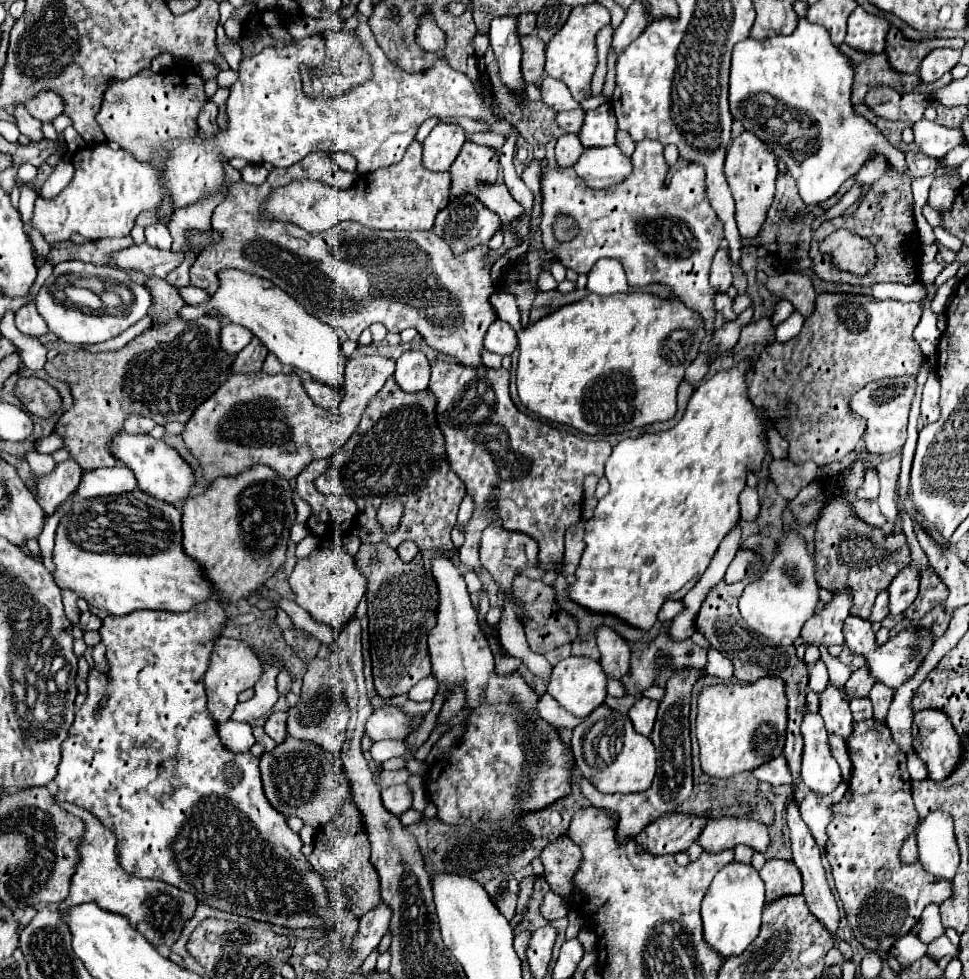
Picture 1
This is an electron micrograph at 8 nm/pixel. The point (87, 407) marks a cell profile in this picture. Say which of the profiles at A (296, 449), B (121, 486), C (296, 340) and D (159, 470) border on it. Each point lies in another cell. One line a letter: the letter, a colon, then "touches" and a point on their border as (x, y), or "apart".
A: touches (208, 398)
B: touches (101, 466)
C: touches (187, 320)
D: touches (110, 450)

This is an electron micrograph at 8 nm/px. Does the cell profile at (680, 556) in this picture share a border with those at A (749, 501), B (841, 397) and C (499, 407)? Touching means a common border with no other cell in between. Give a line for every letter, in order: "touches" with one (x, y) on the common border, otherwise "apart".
A: touches (738, 501)
B: touches (750, 400)
C: touches (606, 461)

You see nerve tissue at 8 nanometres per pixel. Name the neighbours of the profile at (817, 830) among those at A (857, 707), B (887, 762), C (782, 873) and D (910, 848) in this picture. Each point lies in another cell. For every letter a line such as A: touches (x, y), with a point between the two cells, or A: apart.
A: apart
B: touches (833, 815)
C: apart
D: apart

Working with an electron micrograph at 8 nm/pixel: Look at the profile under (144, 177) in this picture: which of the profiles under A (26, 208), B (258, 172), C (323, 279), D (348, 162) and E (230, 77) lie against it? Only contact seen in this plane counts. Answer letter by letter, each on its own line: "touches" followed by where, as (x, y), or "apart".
A: touches (32, 212)
B: touches (256, 163)
C: touches (302, 158)
D: touches (350, 155)
E: touches (236, 80)

